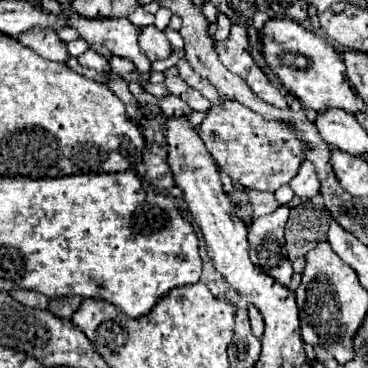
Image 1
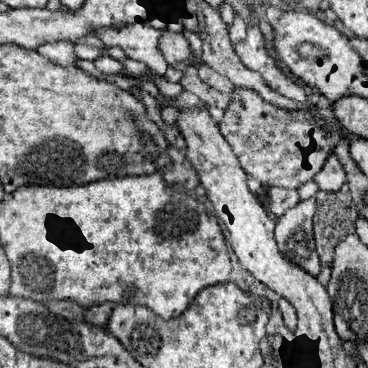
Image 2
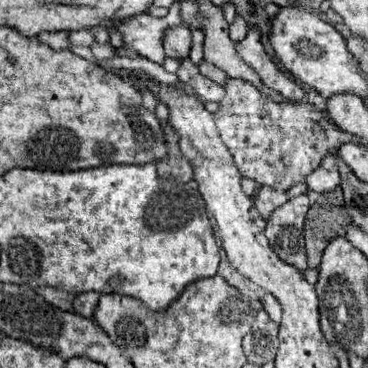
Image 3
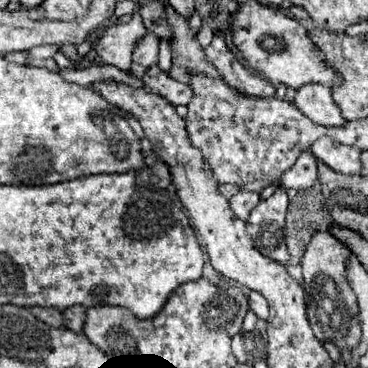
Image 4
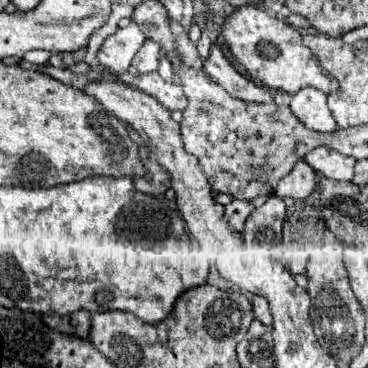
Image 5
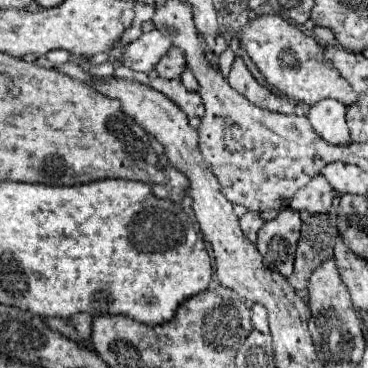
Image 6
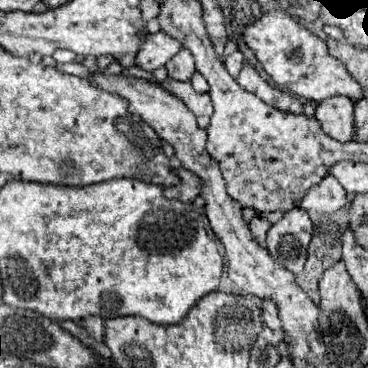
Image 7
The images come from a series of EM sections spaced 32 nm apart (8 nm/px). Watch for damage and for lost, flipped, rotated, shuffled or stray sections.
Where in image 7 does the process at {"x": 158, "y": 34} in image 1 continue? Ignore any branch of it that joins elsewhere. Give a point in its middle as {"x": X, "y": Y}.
{"x": 183, "y": 67}

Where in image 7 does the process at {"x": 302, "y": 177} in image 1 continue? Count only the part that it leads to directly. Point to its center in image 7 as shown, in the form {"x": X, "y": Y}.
{"x": 329, "y": 197}

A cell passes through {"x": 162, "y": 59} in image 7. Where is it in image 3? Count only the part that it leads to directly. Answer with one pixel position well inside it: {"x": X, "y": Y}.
{"x": 145, "y": 34}

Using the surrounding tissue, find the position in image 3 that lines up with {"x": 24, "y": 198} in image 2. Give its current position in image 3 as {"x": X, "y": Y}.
{"x": 17, "y": 182}

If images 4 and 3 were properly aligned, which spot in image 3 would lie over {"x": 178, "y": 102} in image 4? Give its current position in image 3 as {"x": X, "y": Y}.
{"x": 208, "y": 98}

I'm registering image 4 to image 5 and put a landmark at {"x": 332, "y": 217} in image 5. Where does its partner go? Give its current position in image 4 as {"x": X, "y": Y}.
{"x": 336, "y": 209}

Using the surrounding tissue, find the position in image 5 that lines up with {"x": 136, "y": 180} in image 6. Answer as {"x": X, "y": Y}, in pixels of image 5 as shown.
{"x": 119, "y": 176}

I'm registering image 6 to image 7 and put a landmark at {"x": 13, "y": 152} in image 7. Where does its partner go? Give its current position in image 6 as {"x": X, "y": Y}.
{"x": 4, "y": 150}

